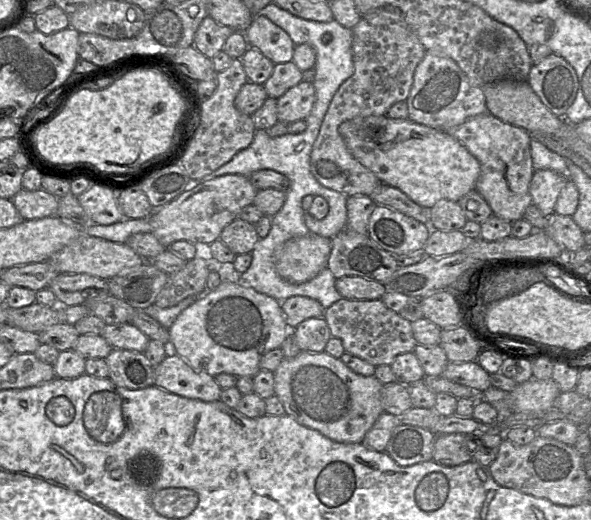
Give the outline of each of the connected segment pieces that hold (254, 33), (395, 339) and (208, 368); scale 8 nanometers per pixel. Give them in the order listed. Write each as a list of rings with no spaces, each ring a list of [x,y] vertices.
[[[254,16],[244,34],[249,46],[258,49],[274,64],[292,61],[295,44],[283,29],[267,17]]]
[[[341,298],[324,311],[331,336],[341,340],[346,353],[362,358],[374,366],[391,365],[401,353],[414,351],[417,345],[411,322],[388,308],[382,299]]]
[[[223,281],[214,291],[206,291],[177,316],[168,329],[170,351],[185,360],[193,370],[212,377],[221,373],[254,377],[260,371],[262,356],[280,348],[286,338],[286,321],[280,304],[250,286]]]

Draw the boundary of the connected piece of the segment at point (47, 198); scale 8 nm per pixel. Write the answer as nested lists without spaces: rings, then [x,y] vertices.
[[[41,188],[35,191],[21,189],[11,200],[24,220],[32,220],[55,216],[58,199]]]

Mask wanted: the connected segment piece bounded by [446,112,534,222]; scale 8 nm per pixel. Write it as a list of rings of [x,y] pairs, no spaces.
[[[489,112],[471,117],[446,132],[478,160],[481,171],[475,190],[488,203],[492,213],[508,222],[522,219],[525,210],[532,204],[529,187],[534,169],[529,133],[521,127],[501,121]]]

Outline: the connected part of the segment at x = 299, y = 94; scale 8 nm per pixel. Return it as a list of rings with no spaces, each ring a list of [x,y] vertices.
[[[301,81],[288,89],[277,99],[279,122],[292,123],[305,120],[315,101],[315,88],[312,82]]]

